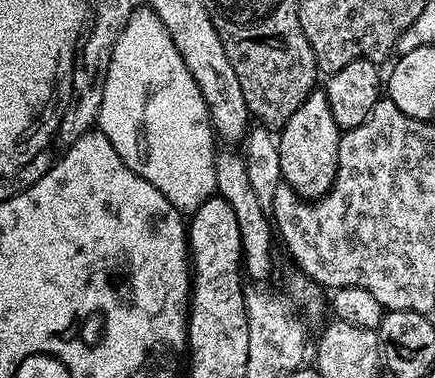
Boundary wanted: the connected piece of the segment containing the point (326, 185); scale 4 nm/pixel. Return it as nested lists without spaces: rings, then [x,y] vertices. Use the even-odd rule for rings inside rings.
[[[326,89],[312,90],[305,104],[301,104],[301,108],[297,108],[293,116],[289,116],[289,120],[277,134],[282,181],[305,199],[318,199],[330,192],[338,170],[340,135],[339,125],[333,120],[333,114],[329,112]]]

